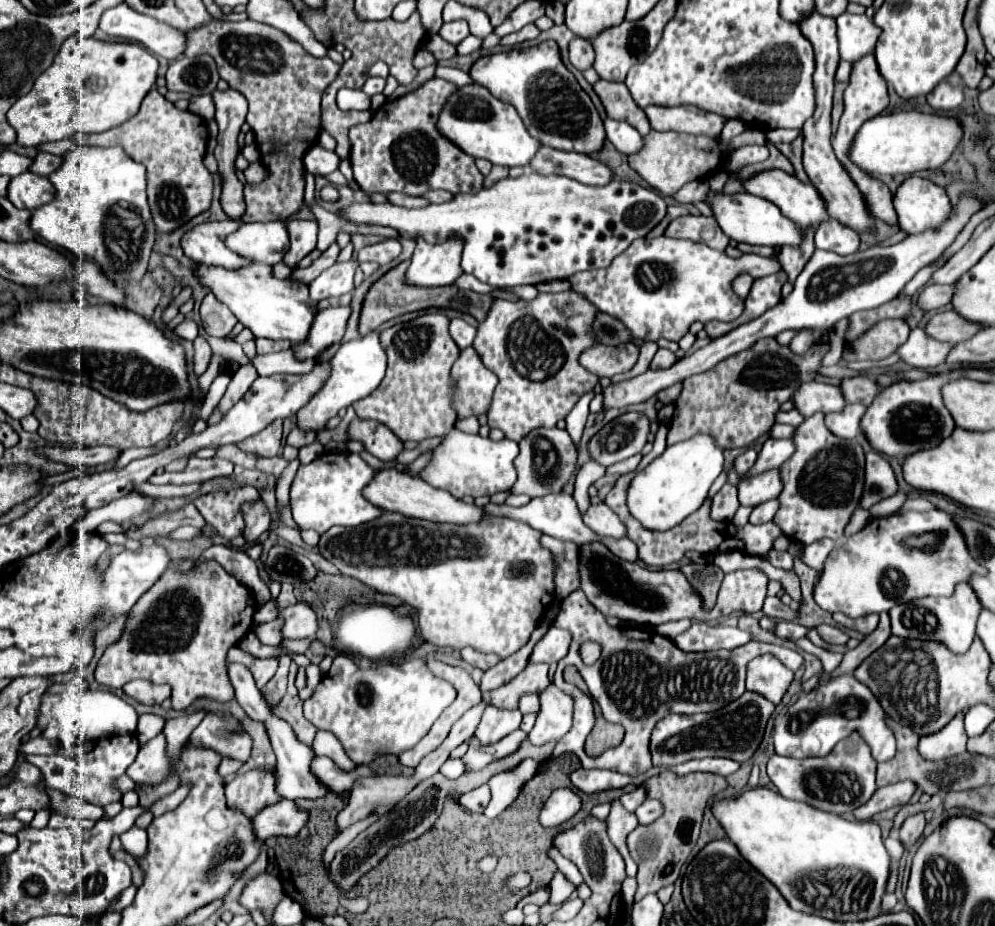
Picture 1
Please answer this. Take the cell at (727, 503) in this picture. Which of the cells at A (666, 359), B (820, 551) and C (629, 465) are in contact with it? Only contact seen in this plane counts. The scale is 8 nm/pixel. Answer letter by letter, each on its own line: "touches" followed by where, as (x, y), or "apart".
A: apart
B: apart
C: apart

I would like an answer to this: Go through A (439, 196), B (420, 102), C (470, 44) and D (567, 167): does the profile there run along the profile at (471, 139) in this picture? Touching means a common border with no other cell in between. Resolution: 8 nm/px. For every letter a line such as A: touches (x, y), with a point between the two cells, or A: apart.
A: apart
B: touches (448, 137)
C: apart
D: touches (534, 156)

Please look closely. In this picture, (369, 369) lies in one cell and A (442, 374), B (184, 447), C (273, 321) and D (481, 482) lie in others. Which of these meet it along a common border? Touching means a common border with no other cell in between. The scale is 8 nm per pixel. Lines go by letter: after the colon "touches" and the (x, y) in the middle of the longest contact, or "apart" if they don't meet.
A: touches (384, 374)
B: touches (315, 391)
C: apart
D: apart

